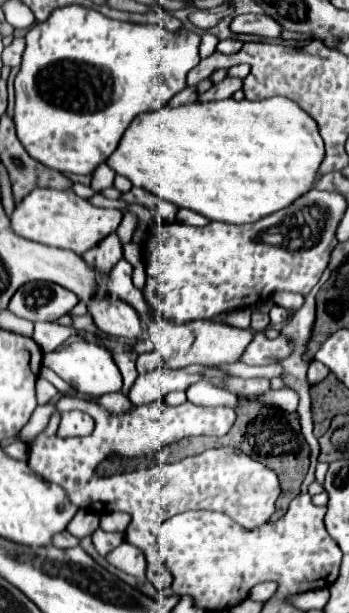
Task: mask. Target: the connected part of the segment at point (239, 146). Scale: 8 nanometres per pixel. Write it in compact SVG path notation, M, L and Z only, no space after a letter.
M274 96L260 102L250 102L246 98L240 102L234 98L192 102L140 114L132 120L120 146L106 164L114 174L126 176L132 186L150 190L178 208L190 208L210 220L248 224L290 206L296 198L308 192L318 178L318 166L322 160L324 142L320 140L316 122L296 106L296 102Z

